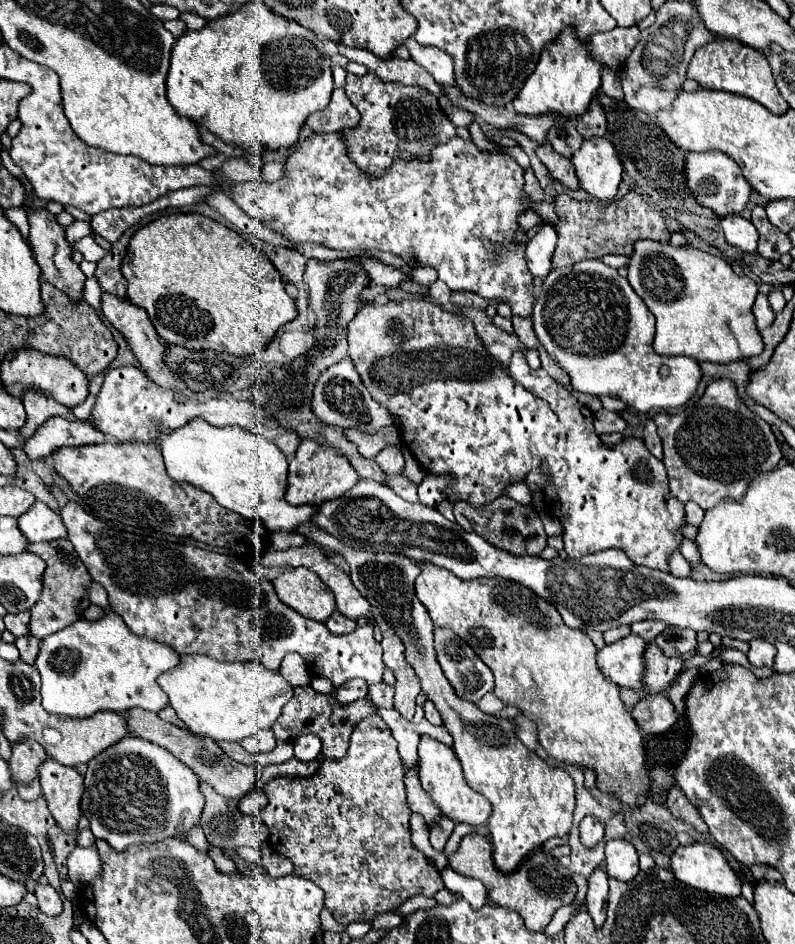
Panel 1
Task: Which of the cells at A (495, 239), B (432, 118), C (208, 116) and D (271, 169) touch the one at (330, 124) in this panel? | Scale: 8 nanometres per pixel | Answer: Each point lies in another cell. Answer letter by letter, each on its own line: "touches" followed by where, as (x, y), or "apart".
A: touches (326, 133)
B: touches (355, 107)
C: touches (320, 109)
D: apart

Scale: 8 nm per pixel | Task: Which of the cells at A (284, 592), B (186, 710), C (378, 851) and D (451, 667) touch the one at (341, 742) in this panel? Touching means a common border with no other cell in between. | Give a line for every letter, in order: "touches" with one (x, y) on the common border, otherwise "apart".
A: apart
B: touches (283, 706)
C: touches (349, 739)
D: apart

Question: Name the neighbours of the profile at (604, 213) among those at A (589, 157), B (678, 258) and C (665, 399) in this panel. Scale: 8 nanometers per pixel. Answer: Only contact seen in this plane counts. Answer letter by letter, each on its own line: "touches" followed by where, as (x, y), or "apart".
A: touches (602, 201)
B: touches (647, 239)
C: touches (575, 263)

